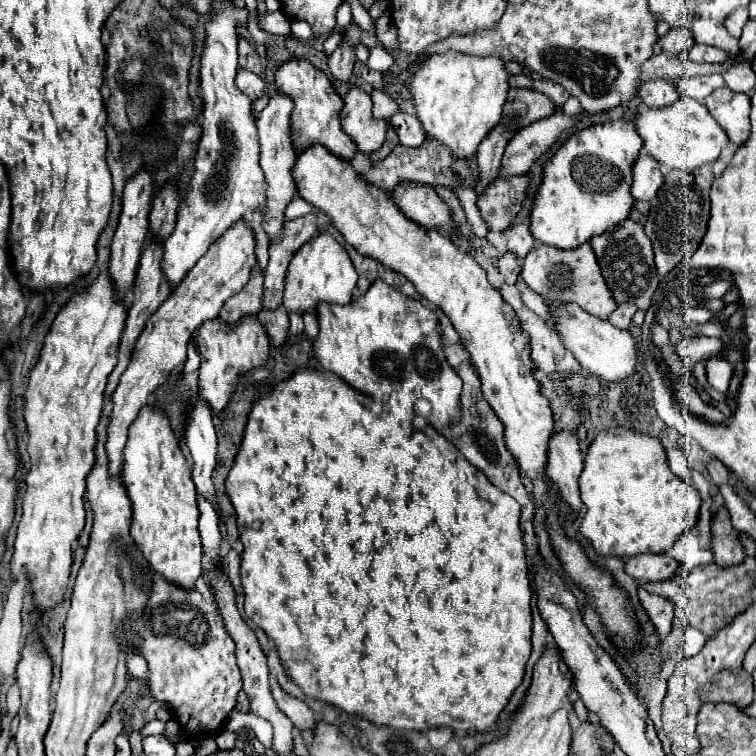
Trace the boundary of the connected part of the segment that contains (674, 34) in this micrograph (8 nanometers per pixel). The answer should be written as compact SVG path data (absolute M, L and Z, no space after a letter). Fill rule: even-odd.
M678 27L670 29L664 37L658 39L658 43L668 53L688 53L694 45L694 37L688 33L686 27Z

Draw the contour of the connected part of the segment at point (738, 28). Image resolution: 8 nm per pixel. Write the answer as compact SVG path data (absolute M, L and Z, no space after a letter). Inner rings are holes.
M738 7L734 9L728 17L726 17L726 29L730 33L730 37L740 37L744 23L748 21L748 7Z

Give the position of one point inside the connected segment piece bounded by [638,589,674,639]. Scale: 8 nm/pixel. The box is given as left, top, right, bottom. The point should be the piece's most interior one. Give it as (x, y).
(661, 612)

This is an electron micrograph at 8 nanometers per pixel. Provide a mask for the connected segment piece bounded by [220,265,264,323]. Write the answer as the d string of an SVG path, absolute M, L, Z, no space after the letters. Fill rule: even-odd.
M254 265L250 281L246 283L246 287L230 297L230 301L226 301L220 319L236 323L242 315L256 315L258 311L262 311L262 299L264 299L264 271Z

